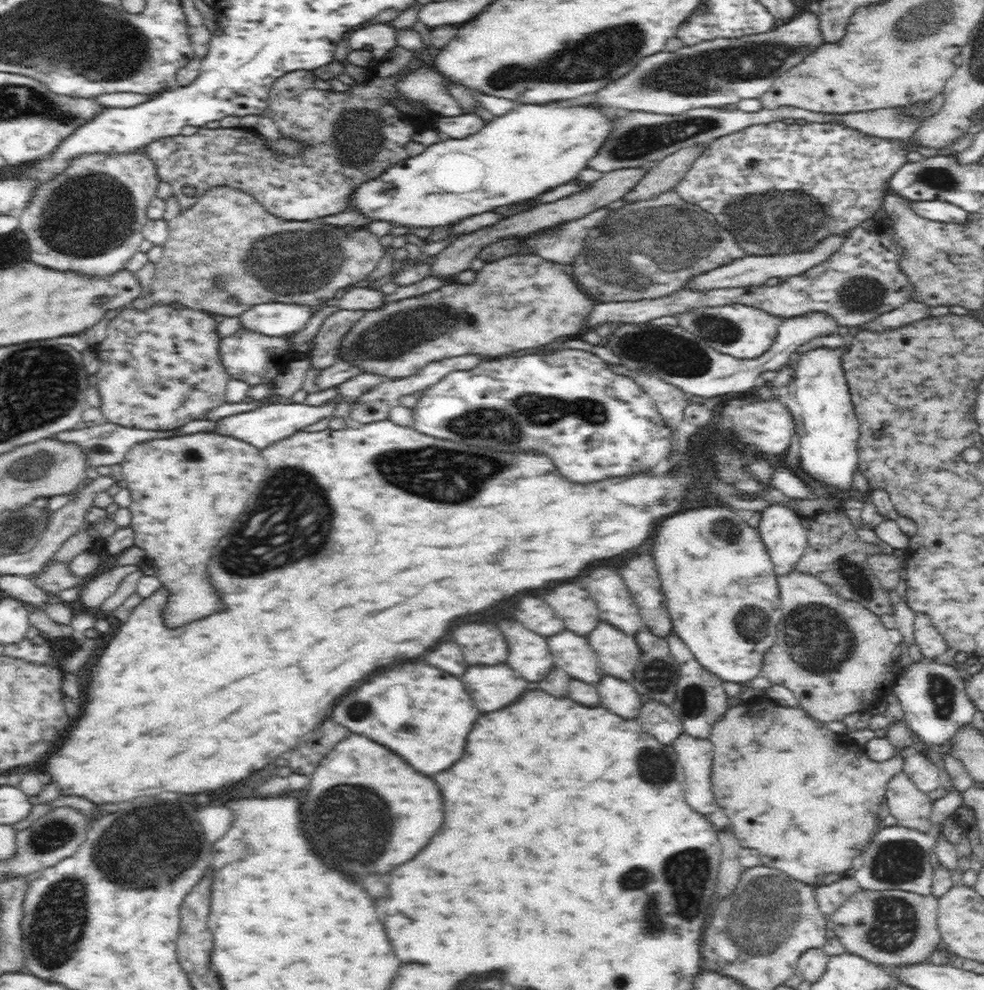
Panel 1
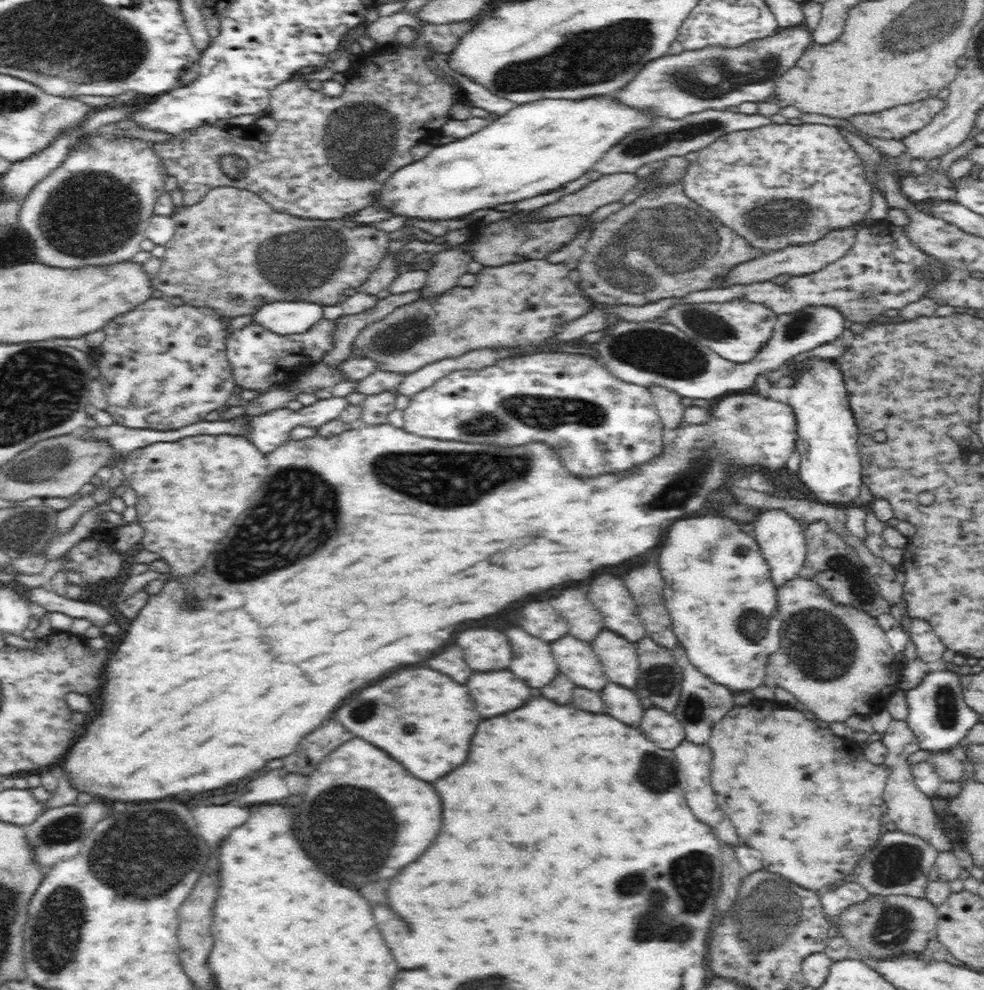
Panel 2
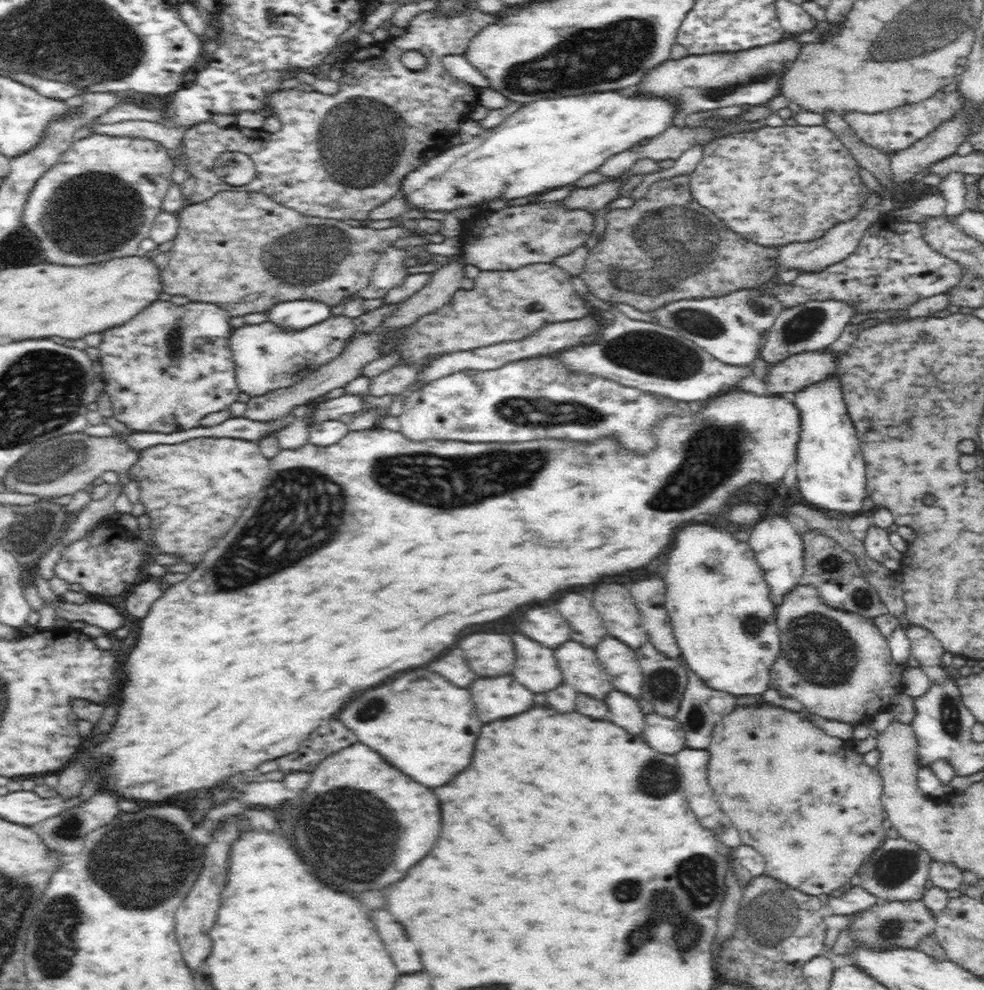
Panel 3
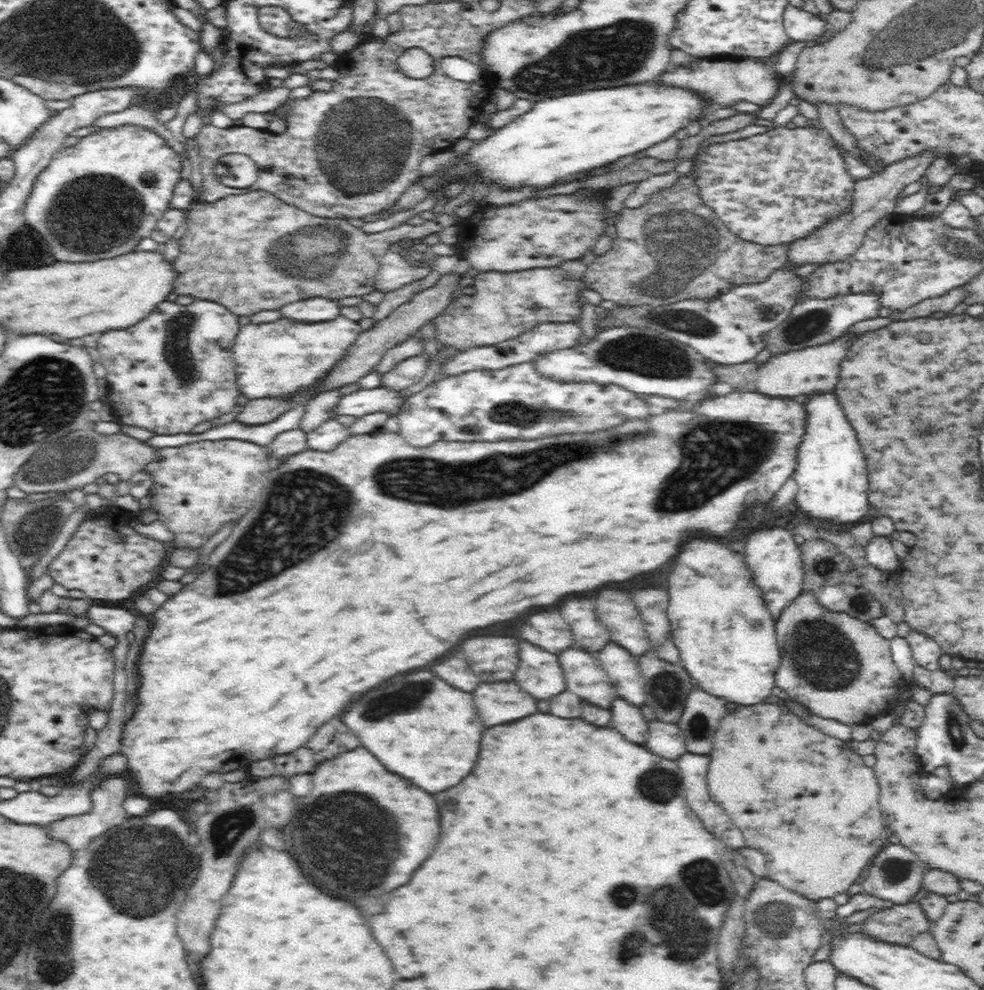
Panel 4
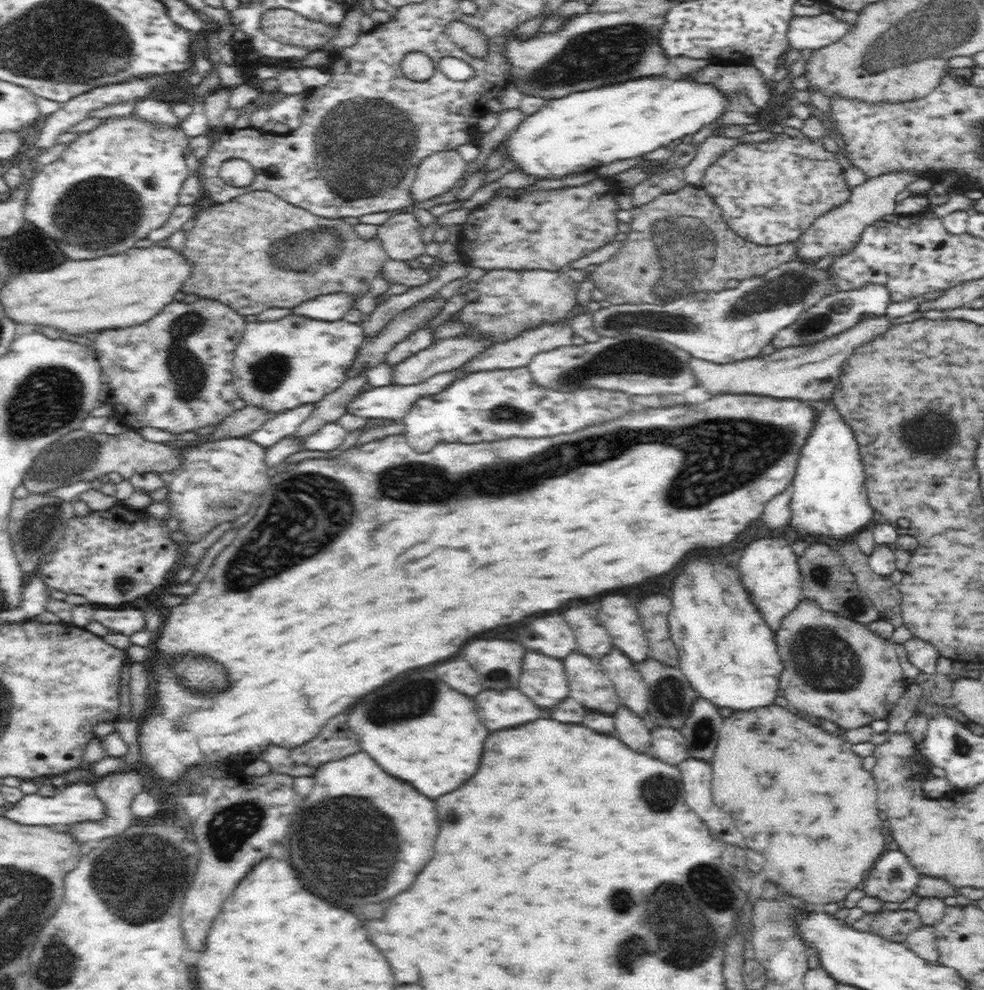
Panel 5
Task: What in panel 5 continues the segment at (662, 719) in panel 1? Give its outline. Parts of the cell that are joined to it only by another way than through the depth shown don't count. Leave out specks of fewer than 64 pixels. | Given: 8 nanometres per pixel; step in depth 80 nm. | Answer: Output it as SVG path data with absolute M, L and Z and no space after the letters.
M660 728L651 732L651 754L656 760L678 766L688 760L689 754L686 740L677 729Z

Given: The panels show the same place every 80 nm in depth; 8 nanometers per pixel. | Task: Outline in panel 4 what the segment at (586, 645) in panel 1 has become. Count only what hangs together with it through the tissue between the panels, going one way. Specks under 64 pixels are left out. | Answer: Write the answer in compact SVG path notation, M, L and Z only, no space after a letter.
M571 648L558 654L569 691L587 704L604 710L612 709L617 698L616 689L596 655Z

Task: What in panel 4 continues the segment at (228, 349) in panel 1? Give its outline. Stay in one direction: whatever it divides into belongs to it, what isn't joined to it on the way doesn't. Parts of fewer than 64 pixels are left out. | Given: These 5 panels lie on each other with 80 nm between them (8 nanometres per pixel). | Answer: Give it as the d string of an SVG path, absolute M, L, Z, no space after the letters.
M342 315L329 321L311 323L282 316L273 322L246 324L240 328L236 336L236 344L232 347L237 389L249 401L262 398L292 400L298 394L306 394L306 392L315 397L320 393L318 384L324 384L324 378L331 376L340 360L348 354L348 348L356 342L363 331L362 325Z

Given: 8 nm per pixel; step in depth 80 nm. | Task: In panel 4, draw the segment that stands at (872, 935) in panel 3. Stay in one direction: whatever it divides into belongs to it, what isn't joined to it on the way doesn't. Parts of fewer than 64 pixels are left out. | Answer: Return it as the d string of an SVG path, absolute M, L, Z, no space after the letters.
M916 902L882 908L868 915L863 923L862 932L880 941L908 944L914 934L930 929L930 923L923 916L923 910Z

